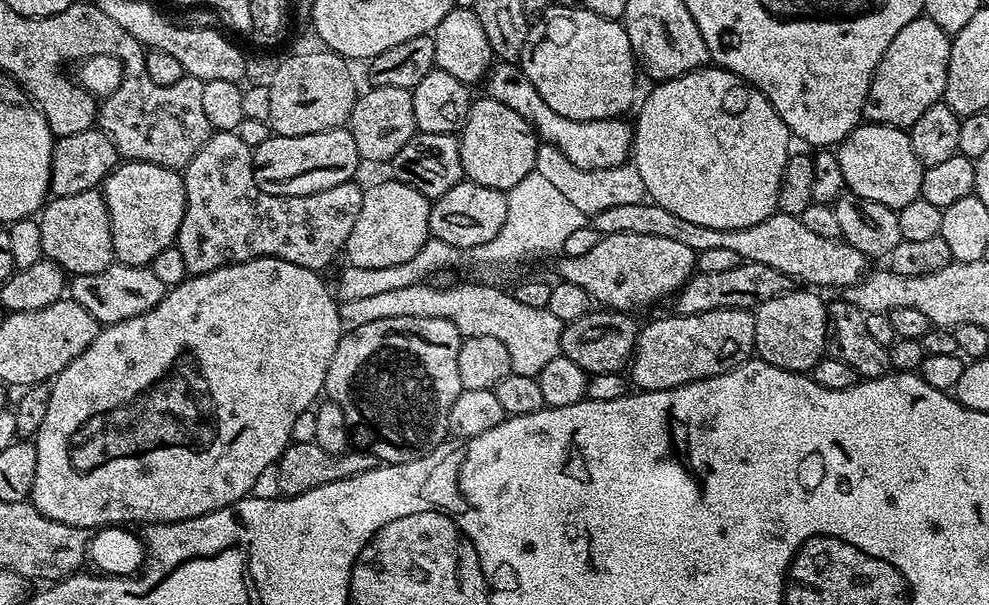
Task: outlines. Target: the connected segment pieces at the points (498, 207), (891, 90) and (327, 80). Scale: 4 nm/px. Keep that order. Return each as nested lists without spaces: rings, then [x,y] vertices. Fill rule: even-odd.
[[[465,178],[458,186],[431,201],[429,233],[457,250],[477,248],[479,244],[490,242],[498,230],[502,230],[502,222],[506,222],[507,201],[508,197],[501,189],[482,186]]]
[[[921,14],[914,22],[902,26],[902,30],[898,30],[898,34],[894,37],[894,42],[890,42],[886,54],[882,54],[882,62],[878,62],[864,103],[863,119],[873,124],[889,124],[895,128],[911,129],[912,124],[918,122],[918,118],[922,118],[926,110],[930,110],[930,106],[941,103],[946,90],[951,49],[952,41],[949,33],[944,32],[942,26],[938,26],[938,22],[934,22],[929,16]]]
[[[327,50],[320,52],[300,52],[297,56],[288,56],[272,72],[272,81],[266,87],[270,94],[270,118],[268,123],[271,131],[277,136],[301,136],[302,134],[318,134],[326,130],[343,128],[347,125],[356,105],[358,87],[347,72],[349,61],[336,53]]]

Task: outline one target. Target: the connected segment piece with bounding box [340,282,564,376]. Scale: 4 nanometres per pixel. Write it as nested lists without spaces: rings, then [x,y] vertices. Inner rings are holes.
[[[428,282],[401,286],[399,290],[389,290],[377,296],[357,298],[356,301],[340,304],[340,323],[345,329],[351,330],[358,326],[367,326],[369,322],[379,322],[381,318],[446,318],[452,322],[464,338],[498,338],[510,350],[512,370],[518,374],[537,376],[556,356],[560,355],[562,330],[564,323],[550,310],[525,306],[512,296],[511,291],[503,292],[500,288],[491,288],[488,284],[458,284],[454,288],[434,288]]]

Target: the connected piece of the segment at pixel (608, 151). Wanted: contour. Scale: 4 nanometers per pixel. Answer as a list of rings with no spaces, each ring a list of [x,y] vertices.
[[[500,62],[489,71],[486,77],[488,84],[487,99],[502,102],[502,106],[510,106],[514,114],[518,114],[528,123],[533,132],[543,143],[556,147],[561,154],[584,171],[602,171],[629,163],[632,156],[634,128],[627,119],[615,120],[571,120],[562,118],[546,102],[542,102],[542,94],[534,90],[534,82],[526,78],[526,74],[516,62]]]

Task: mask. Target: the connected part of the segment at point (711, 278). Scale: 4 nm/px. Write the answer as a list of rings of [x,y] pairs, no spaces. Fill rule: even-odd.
[[[742,262],[734,266],[734,270],[706,274],[696,272],[680,287],[674,297],[675,315],[706,314],[706,310],[730,310],[731,308],[746,308],[755,310],[762,302],[770,302],[770,298],[778,298],[783,292],[789,291],[790,278],[782,274],[782,270],[774,270],[774,266],[749,264]]]

